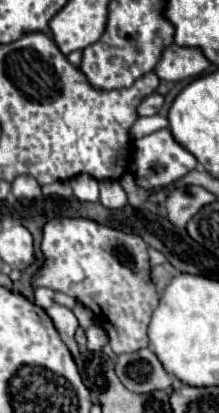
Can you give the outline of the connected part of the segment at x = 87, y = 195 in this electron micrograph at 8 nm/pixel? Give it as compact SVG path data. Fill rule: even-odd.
M80 174L80 176L72 178L70 186L72 186L72 190L74 190L78 200L98 202L98 198L100 198L100 194L98 194L98 180L94 180L88 174Z

